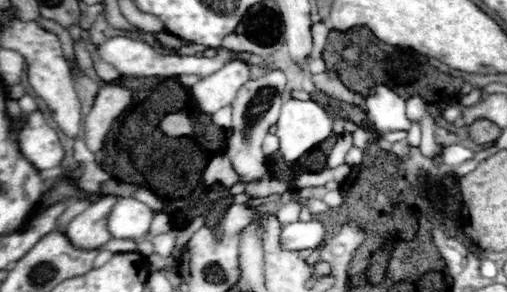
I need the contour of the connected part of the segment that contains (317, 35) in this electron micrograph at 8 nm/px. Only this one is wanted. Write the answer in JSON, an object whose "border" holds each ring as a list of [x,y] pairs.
{"border":[[[318,21],[312,25],[312,37],[314,37],[314,49],[312,49],[312,57],[320,57],[326,45],[326,37],[328,37],[330,29],[326,27],[324,21]]]}

